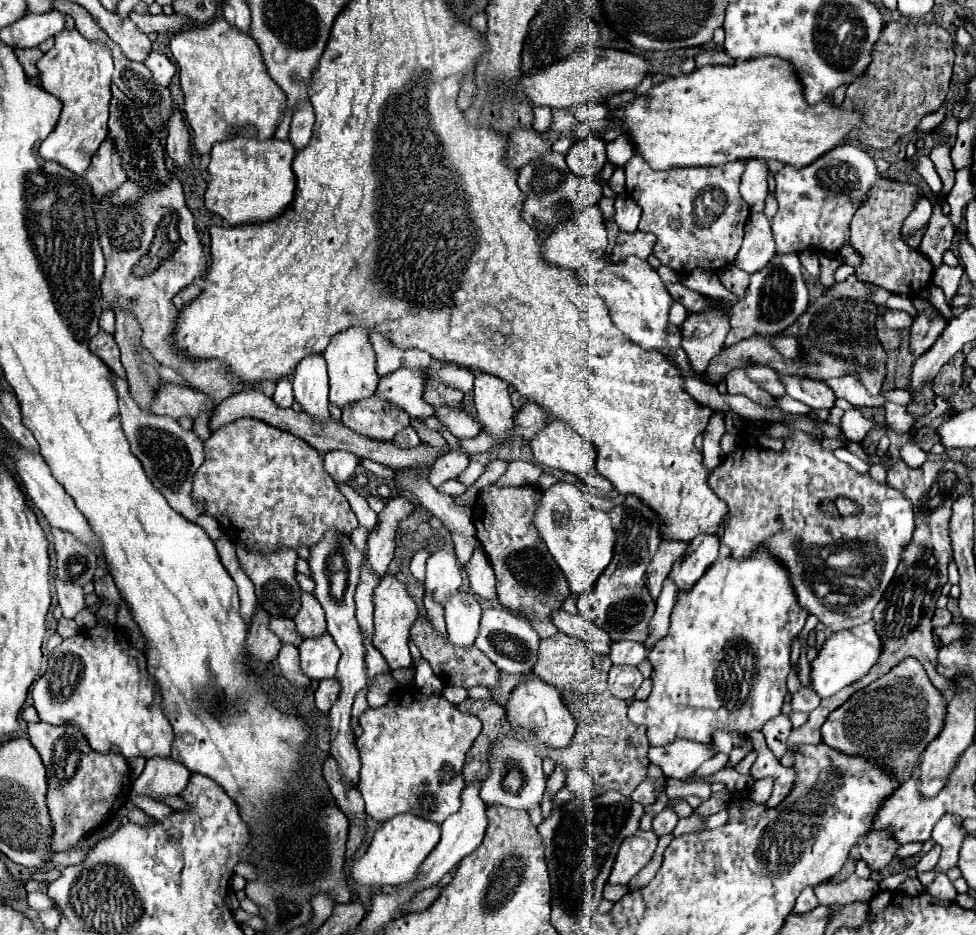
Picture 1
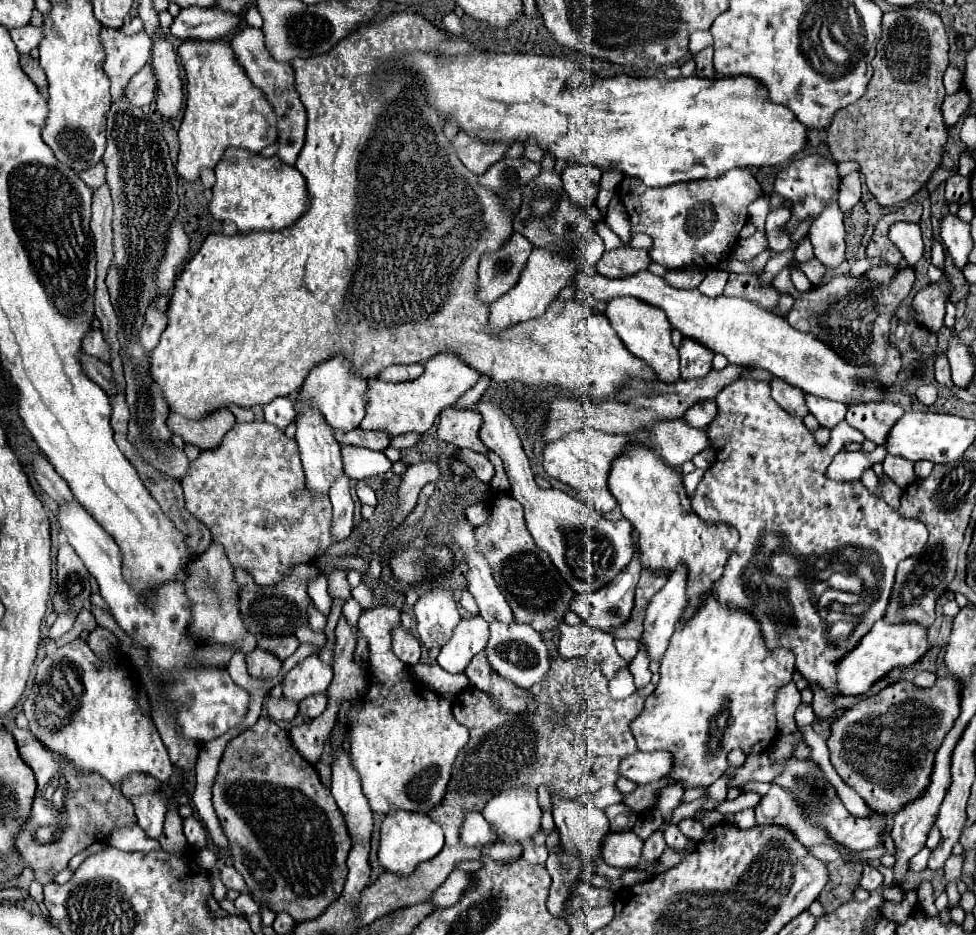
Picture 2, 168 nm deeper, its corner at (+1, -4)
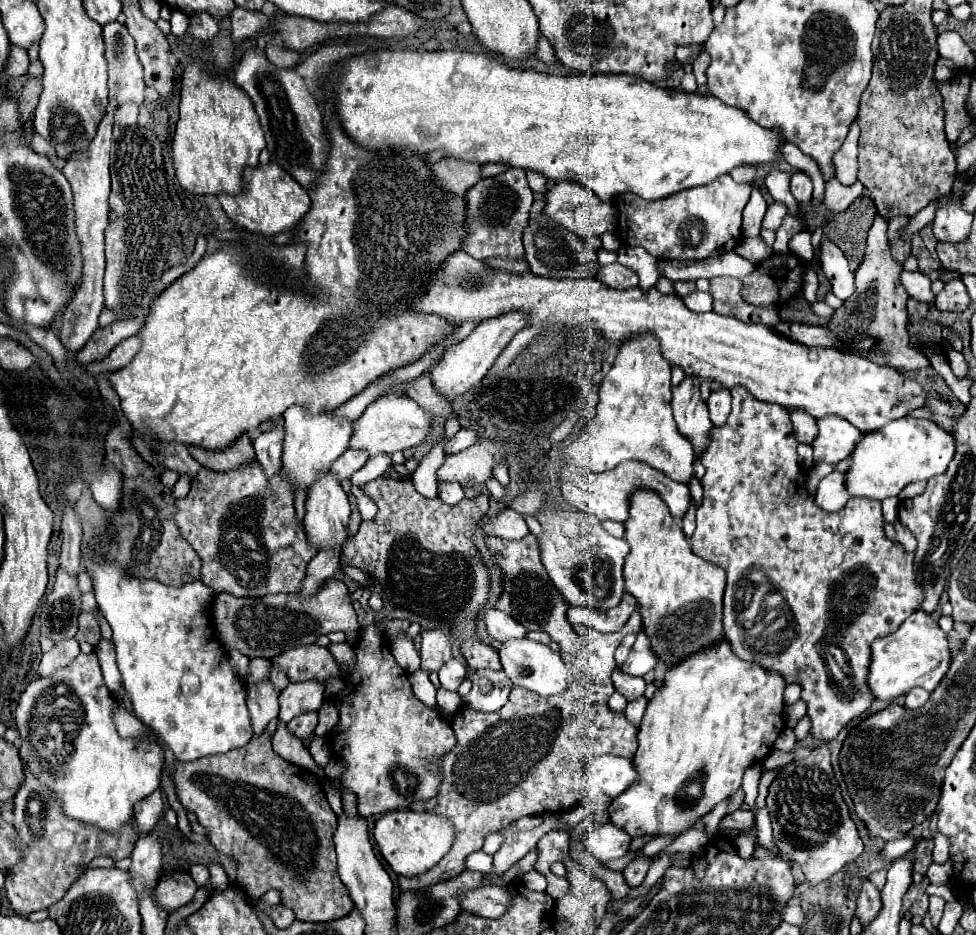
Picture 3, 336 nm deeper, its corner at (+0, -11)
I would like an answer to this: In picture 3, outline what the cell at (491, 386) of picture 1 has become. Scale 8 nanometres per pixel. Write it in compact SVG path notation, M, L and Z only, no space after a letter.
M540 510L536 514L544 528L540 540L542 564L558 588L558 592L568 600L570 606L584 608L616 608L624 596L624 556L628 554L628 544L624 538L610 536L598 518L578 512L578 510Z

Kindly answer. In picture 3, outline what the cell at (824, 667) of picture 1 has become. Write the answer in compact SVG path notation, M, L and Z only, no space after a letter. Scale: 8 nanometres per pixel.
M924 610L914 612L894 634L876 640L872 648L872 664L868 684L878 700L894 700L920 686L932 692L950 668L950 646L946 632Z

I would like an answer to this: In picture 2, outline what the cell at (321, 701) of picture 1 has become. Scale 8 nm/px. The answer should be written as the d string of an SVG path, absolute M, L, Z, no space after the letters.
M317 693L299 703L299 713L305 717L319 717L327 707L327 693Z

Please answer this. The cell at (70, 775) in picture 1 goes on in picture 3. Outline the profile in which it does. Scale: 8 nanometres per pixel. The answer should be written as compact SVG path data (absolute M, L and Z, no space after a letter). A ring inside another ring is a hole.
M26 770L26 780L14 796L14 828L20 834L22 860L6 874L6 896L10 906L18 914L30 914L44 910L70 890L70 886L80 878L80 868L88 866L96 856L110 856L114 860L128 858L134 850L136 832L134 822L126 824L118 834L104 832L96 826L70 820L62 814L54 796ZM36 824L36 826L32 826ZM40 828L40 834L36 832Z

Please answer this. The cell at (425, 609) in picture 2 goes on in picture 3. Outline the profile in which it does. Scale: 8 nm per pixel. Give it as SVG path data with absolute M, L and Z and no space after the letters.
M432 630L422 632L422 648L420 648L420 670L426 674L438 672L452 658L452 638L448 632Z

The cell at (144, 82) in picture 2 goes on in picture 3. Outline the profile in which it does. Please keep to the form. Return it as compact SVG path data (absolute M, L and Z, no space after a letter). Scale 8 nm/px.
M128 102L120 108L116 108L116 112L114 112L114 124L122 126L122 128L134 126L136 118L138 118L138 106L134 102Z

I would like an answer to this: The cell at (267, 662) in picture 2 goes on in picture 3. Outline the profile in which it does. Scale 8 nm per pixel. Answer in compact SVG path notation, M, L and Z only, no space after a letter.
M270 680L248 684L248 710L254 728L254 736L264 732L268 722L278 716L278 690Z

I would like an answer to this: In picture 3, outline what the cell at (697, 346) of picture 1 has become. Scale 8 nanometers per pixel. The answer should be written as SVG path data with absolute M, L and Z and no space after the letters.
M684 378L684 382L672 388L672 410L676 426L680 428L682 436L692 440L692 448L696 452L696 460L708 448L712 422L708 418L708 408L700 400L700 384L696 378Z

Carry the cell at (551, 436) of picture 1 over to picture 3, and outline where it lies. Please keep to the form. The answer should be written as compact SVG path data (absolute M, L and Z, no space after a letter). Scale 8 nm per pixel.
M636 460L618 464L612 470L606 470L602 474L592 474L592 476L580 476L574 468L562 466L560 476L564 478L564 482L560 482L564 500L570 506L574 506L576 510L596 516L600 522L604 522L604 520L626 522L628 520L628 508L630 508L630 494L634 490L640 490L640 488L648 488L648 490L654 490L656 494L660 494L660 498L666 502L674 520L684 518L684 514L690 508L690 500L692 500L686 484L676 484L674 480L668 480L668 476L664 476L664 472L652 468L644 462L636 462Z

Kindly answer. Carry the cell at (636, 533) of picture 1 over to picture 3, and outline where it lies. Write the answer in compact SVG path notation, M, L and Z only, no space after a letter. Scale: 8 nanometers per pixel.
M624 594L622 602L614 610L598 610L598 608L568 608L568 622L582 624L588 630L612 634L618 632L620 626L626 624L630 614L636 610L636 600L630 594Z

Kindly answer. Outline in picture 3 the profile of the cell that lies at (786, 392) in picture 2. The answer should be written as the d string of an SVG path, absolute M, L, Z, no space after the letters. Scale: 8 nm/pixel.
M792 412L790 414L790 420L794 424L794 432L796 432L796 438L798 442L802 444L812 444L812 440L816 440L816 420L812 416L808 416L806 412Z

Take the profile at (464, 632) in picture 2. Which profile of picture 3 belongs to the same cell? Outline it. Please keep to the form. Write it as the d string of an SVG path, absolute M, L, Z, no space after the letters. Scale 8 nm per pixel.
M450 660L448 664L444 664L440 670L438 670L438 678L440 678L440 684L444 690L452 690L456 692L460 682L466 678L466 668L460 660Z

